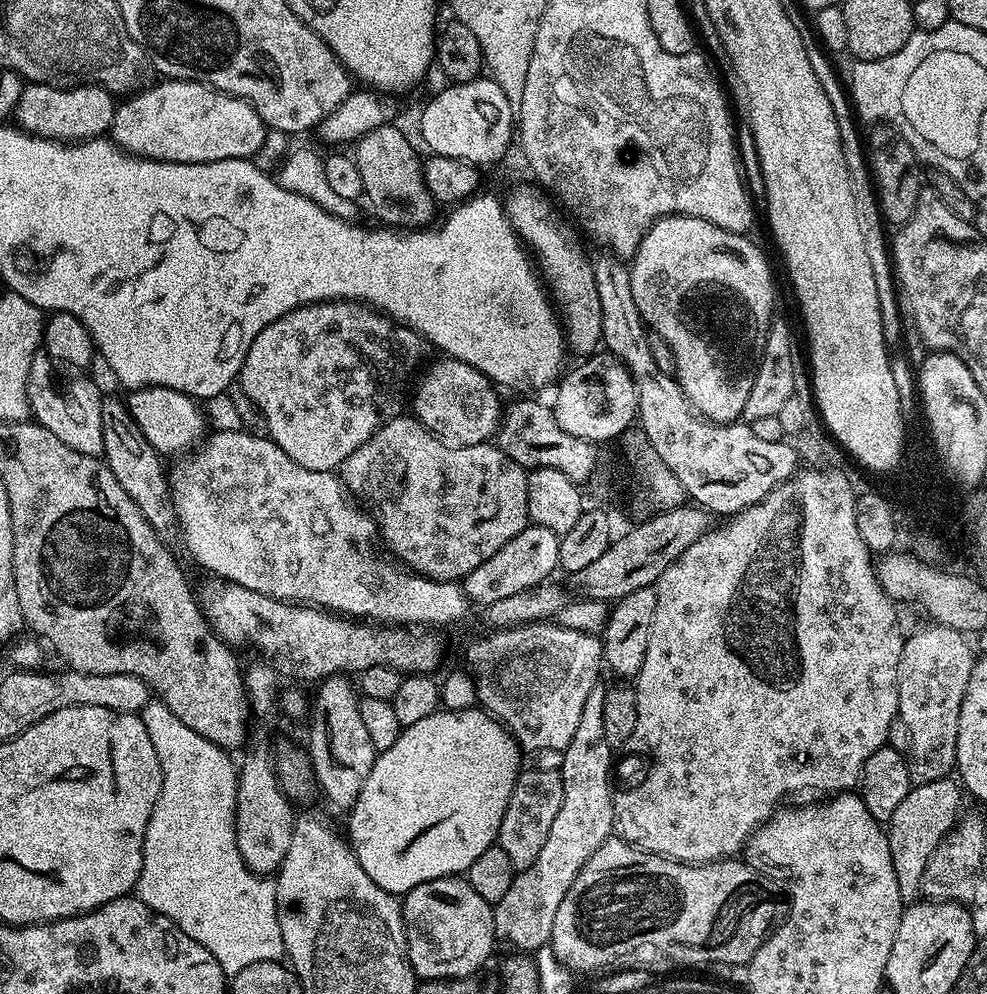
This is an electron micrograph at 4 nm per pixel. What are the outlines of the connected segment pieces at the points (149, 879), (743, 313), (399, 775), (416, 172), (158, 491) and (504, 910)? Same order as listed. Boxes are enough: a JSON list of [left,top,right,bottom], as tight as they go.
[[134,698,286,978],[630,216,776,424],[346,706,522,894],[354,123,438,230],[102,395,177,534],[492,686,614,954]]

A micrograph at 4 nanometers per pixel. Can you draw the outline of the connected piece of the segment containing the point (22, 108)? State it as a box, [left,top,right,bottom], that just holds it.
[14,83,118,142]

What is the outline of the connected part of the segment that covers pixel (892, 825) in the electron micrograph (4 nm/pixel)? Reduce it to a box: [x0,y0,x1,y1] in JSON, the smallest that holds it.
[886,778,962,902]

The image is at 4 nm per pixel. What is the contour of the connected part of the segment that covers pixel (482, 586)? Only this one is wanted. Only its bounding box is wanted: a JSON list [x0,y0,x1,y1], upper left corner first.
[462,523,560,606]

